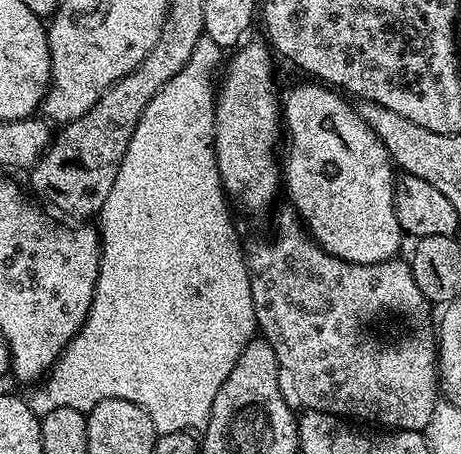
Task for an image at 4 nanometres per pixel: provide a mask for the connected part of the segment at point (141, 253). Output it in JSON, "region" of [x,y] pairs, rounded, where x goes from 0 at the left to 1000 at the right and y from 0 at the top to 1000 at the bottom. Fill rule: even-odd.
{"region":[[[438,77],[410,126],[408,139],[332,214],[323,218],[323,236],[306,253],[297,280],[289,289],[289,306],[280,306],[280,324],[262,350],[262,368],[254,377],[254,394],[245,394],[245,412],[236,419],[236,438],[228,438],[223,463],[210,474],[210,502],[219,546],[215,553],[215,604],[210,632],[202,650],[202,667],[184,711],[167,729],[167,738],[137,767],[137,778],[111,806],[89,852],[76,852],[67,868],[56,868],[63,896],[89,923],[106,914],[106,905],[124,905],[124,896],[158,896],[182,914],[210,896],[215,883],[236,879],[271,879],[297,888],[332,923],[338,956],[373,954],[375,949],[432,949],[449,934],[462,905],[462,879],[471,879],[471,861],[479,861],[479,844],[497,835],[497,817],[505,817],[505,800],[523,791],[523,773],[557,733],[553,687],[549,685],[549,641],[540,632],[540,597],[529,542],[518,540],[518,513],[492,471],[495,436],[484,421],[484,405],[471,377],[471,341],[466,339],[466,192],[458,174],[475,139],[482,141],[484,112],[451,79]]]}

